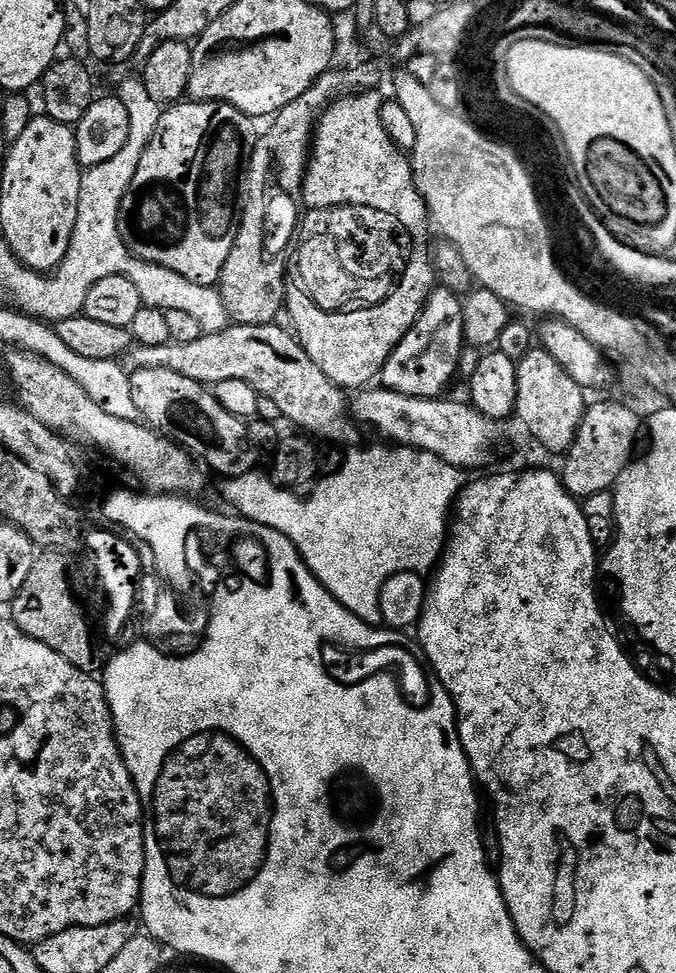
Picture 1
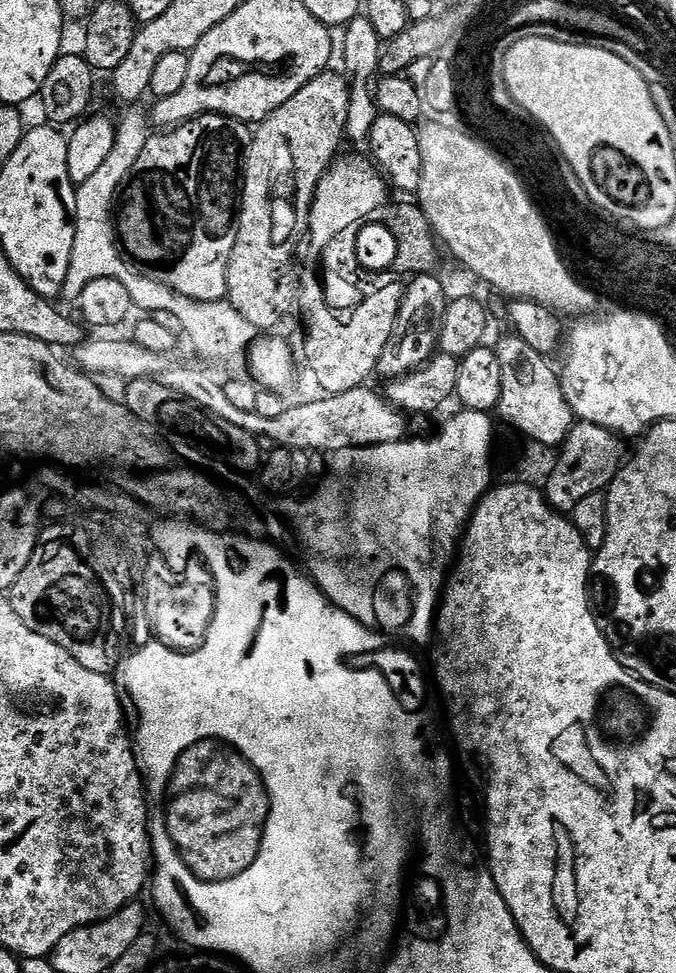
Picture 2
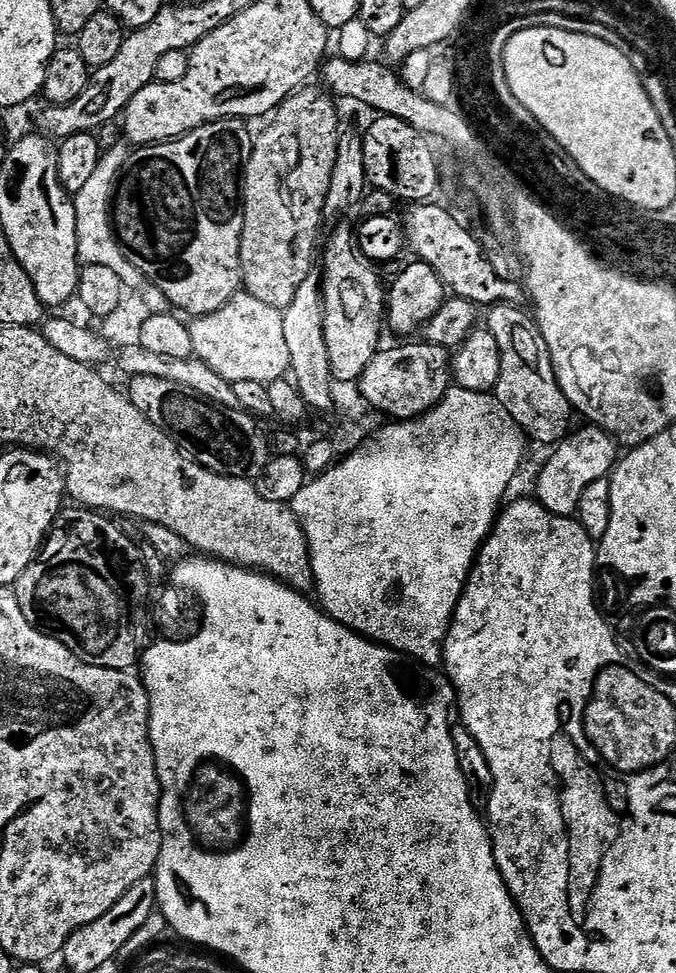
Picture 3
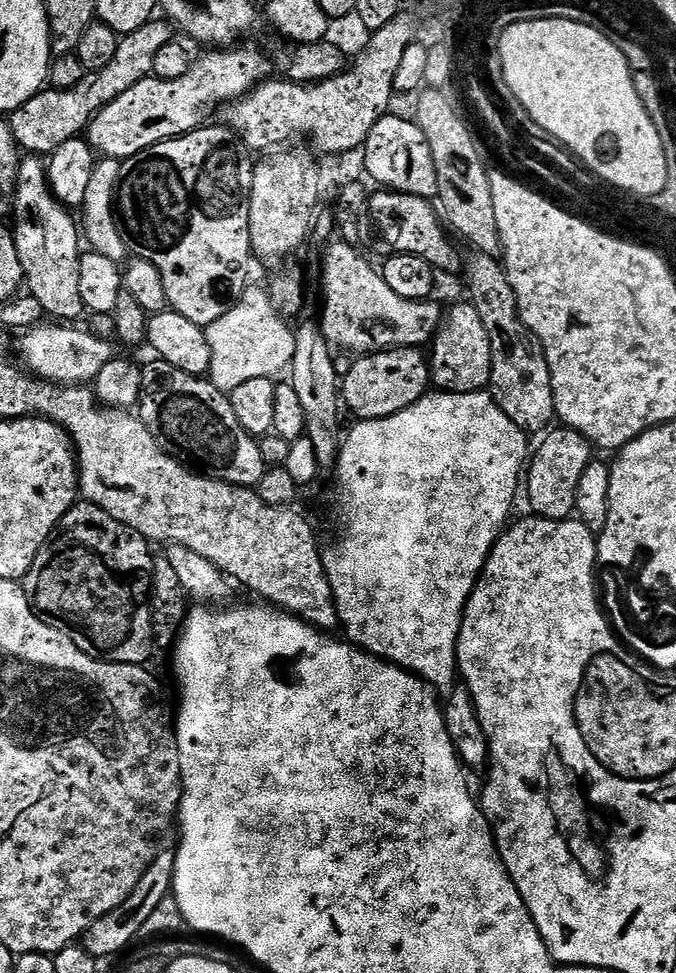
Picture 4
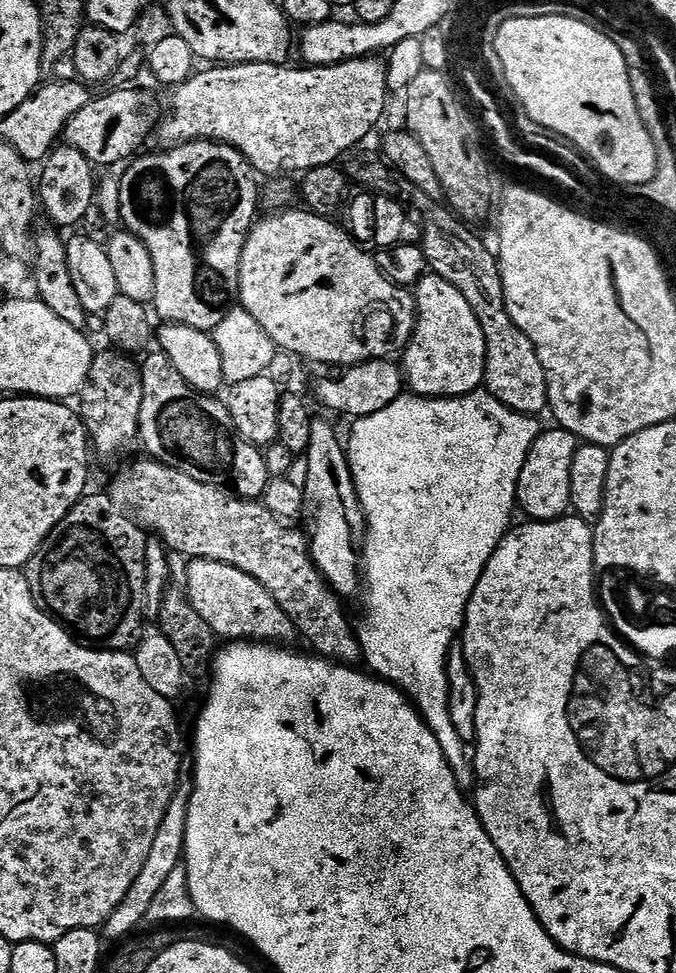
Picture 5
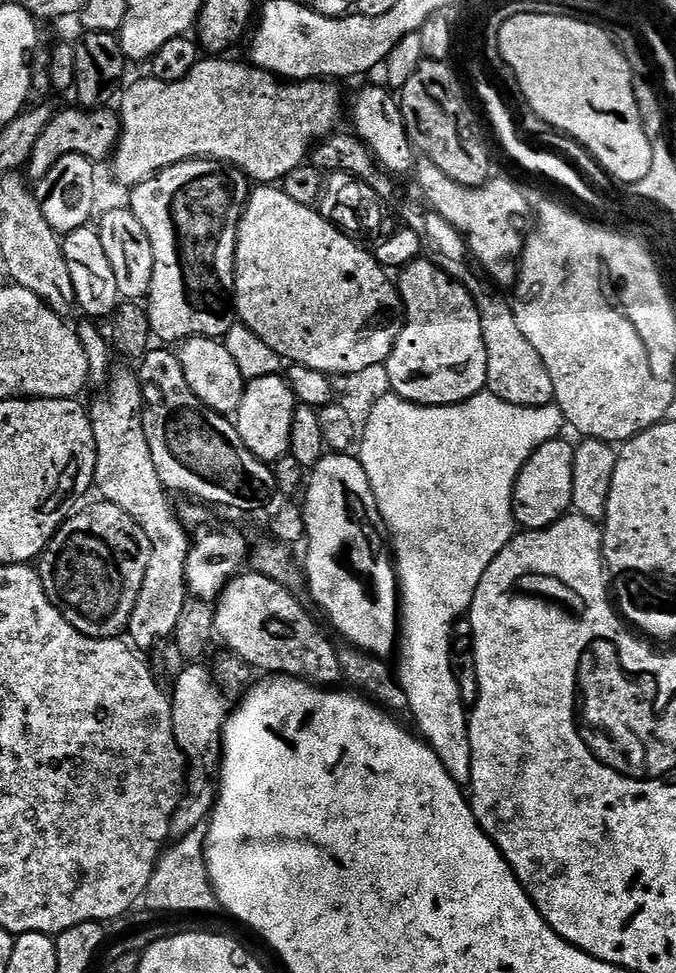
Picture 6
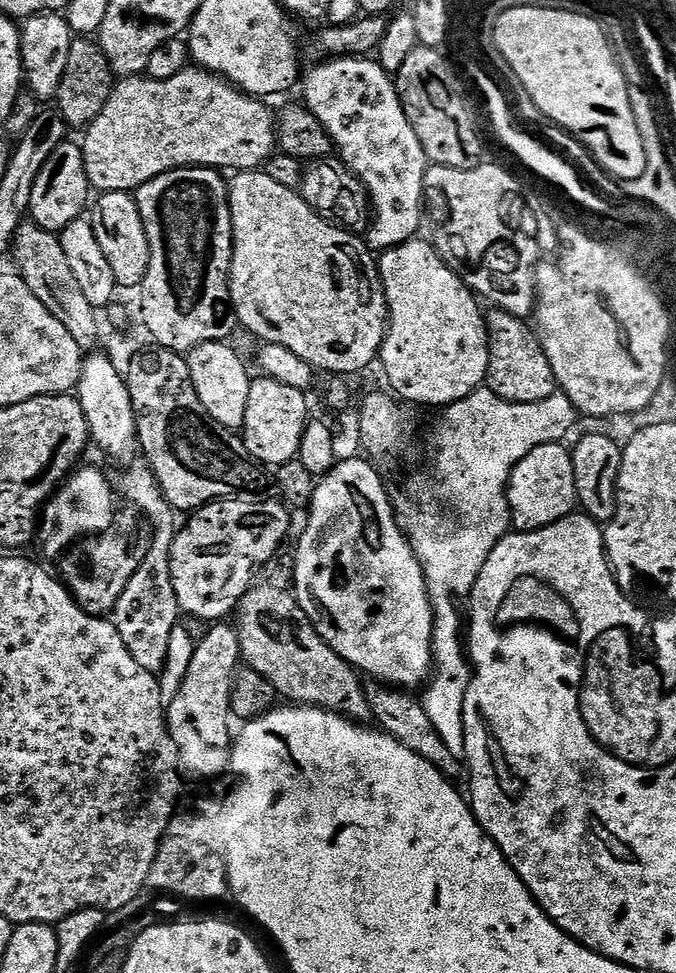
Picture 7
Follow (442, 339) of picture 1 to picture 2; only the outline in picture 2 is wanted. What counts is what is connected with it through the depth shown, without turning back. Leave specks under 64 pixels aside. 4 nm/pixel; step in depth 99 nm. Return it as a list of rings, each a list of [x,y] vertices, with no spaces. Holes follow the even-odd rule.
[[[436,274],[413,275],[404,289],[404,301],[400,307],[401,317],[412,316],[412,325],[401,331],[389,344],[388,350],[382,354],[379,371],[385,372],[385,377],[402,376],[419,368],[426,361],[432,359],[438,351],[440,343],[440,330],[444,316],[448,312],[449,293],[444,293],[444,284]]]

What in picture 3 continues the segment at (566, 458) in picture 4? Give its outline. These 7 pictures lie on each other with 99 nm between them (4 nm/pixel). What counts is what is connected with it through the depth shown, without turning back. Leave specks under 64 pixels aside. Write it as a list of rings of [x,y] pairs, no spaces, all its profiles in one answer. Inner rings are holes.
[[[583,427],[577,432],[576,429],[569,431],[568,435],[551,449],[552,457],[545,462],[544,469],[536,480],[535,499],[555,516],[575,517],[578,502],[582,502],[582,493],[594,482],[609,479],[612,469],[618,463],[618,444],[613,436],[603,428]]]

